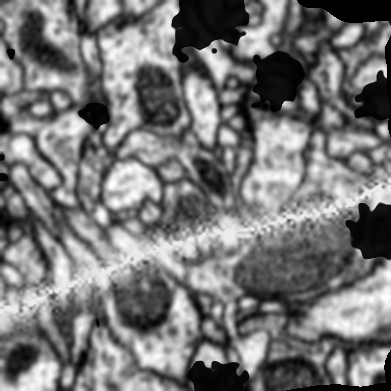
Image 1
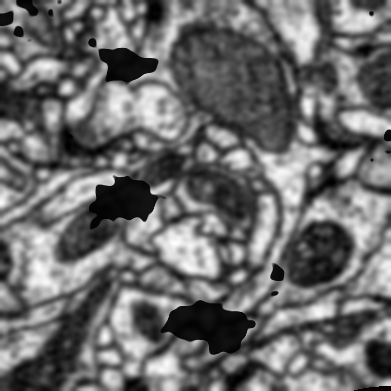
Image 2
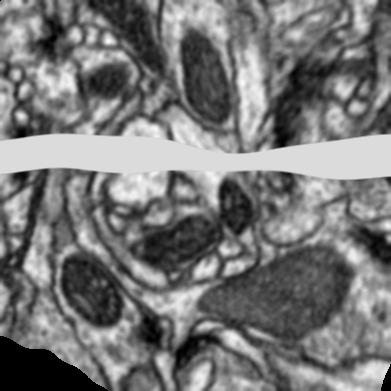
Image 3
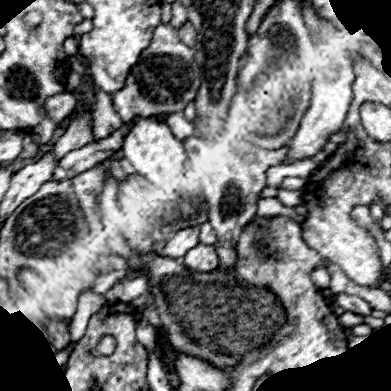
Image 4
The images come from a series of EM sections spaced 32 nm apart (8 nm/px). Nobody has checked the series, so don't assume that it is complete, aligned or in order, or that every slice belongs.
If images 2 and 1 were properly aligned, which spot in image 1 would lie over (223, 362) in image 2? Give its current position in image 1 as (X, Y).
(19, 204)

